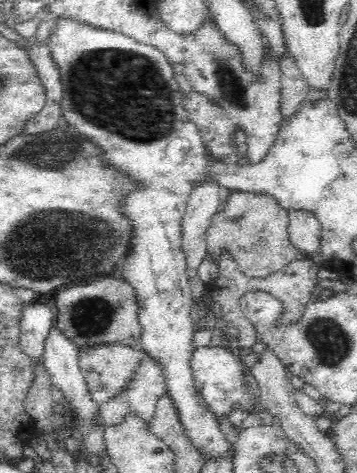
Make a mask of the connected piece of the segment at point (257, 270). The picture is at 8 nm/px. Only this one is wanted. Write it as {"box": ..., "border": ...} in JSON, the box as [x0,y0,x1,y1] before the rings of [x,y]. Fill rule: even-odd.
{"box":[206,190,312,278],"border":[[[221,190],[218,206],[207,230],[206,253],[214,264],[219,263],[222,255],[230,255],[246,276],[264,278],[287,264],[311,260],[312,254],[296,248],[290,242],[288,225],[287,210],[280,206],[276,197],[256,192]]]}

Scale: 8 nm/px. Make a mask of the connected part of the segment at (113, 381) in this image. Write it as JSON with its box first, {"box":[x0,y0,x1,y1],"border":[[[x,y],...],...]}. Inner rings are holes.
{"box":[78,342,145,405],"border":[[[120,342],[95,343],[78,347],[78,368],[94,405],[114,399],[129,382],[134,366],[145,356],[139,346],[128,346]]]}

